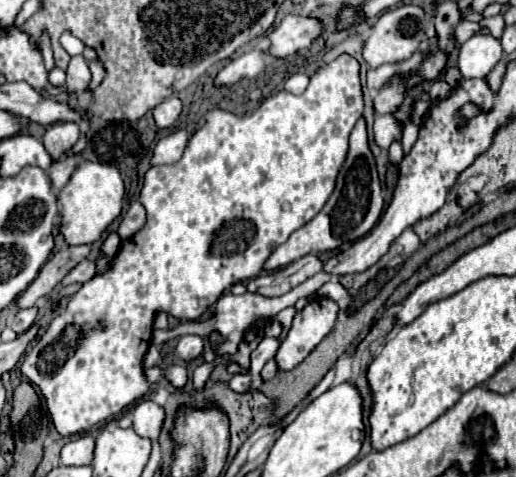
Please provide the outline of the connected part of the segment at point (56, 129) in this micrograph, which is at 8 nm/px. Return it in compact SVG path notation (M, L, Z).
M55 123L45 133L43 145L47 147L47 153L53 157L53 161L59 161L67 155L67 151L71 151L79 135L81 135L79 123Z

